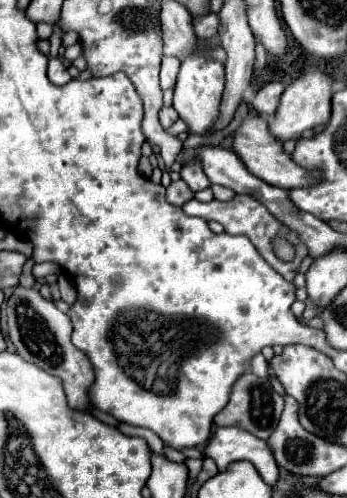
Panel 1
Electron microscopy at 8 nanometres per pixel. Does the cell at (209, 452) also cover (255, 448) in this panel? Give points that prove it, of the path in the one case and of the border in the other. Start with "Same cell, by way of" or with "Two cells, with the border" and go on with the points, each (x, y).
Same cell, by way of (233, 445)

